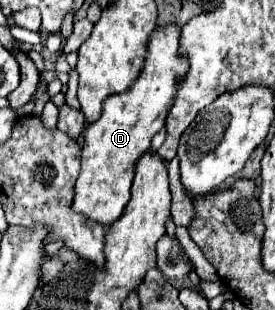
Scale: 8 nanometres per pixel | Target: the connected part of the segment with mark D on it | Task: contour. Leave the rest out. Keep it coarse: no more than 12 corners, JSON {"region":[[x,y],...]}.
{"region":[[156,27],[140,79],[86,125],[72,201],[112,225],[172,107],[180,31]]}

